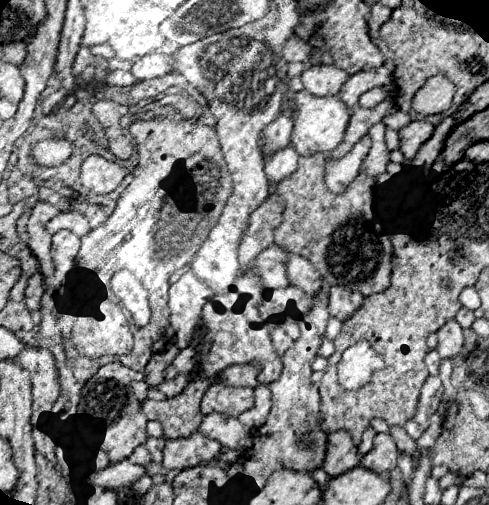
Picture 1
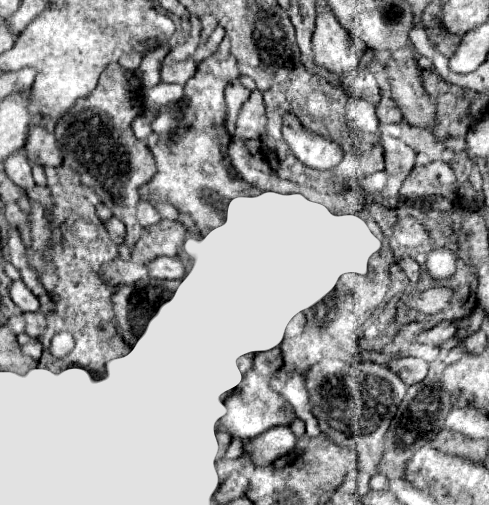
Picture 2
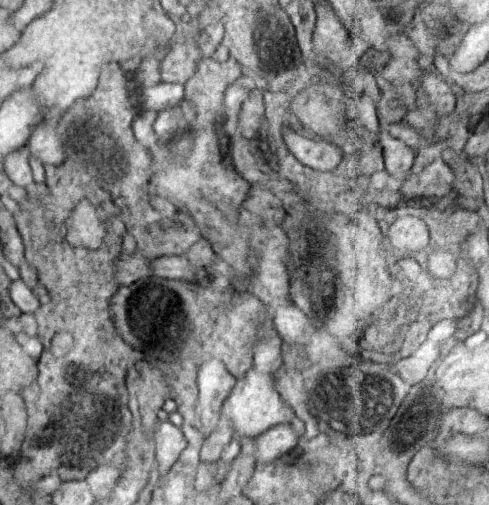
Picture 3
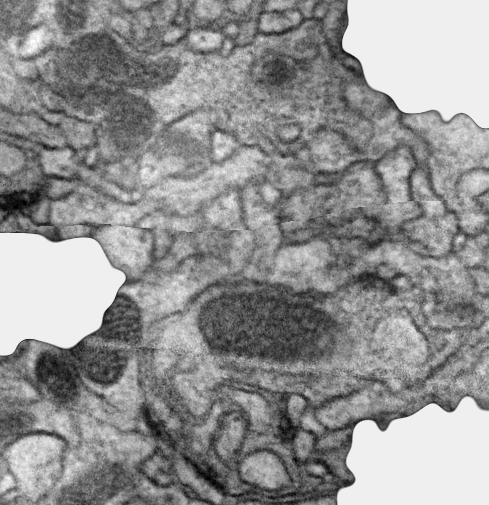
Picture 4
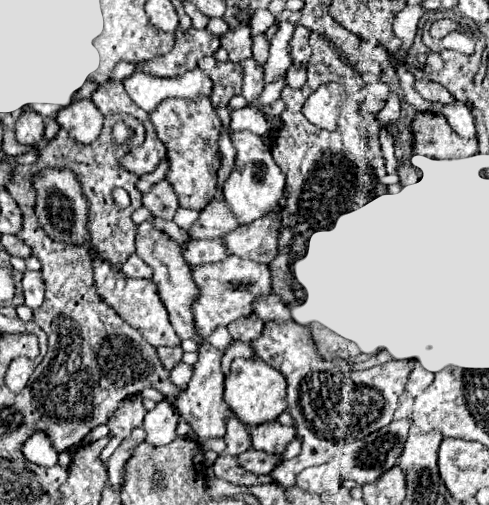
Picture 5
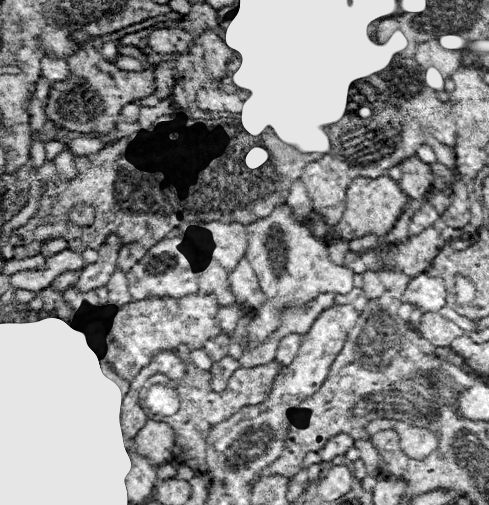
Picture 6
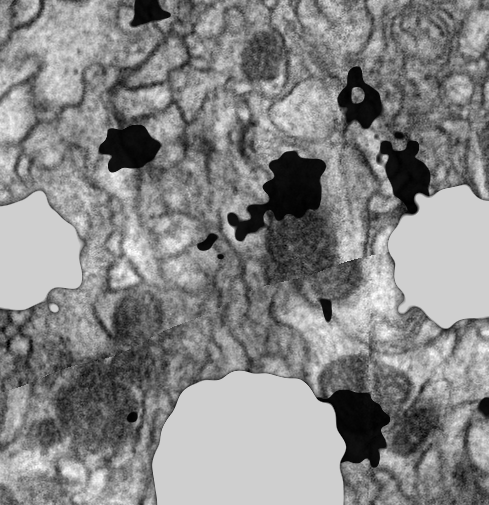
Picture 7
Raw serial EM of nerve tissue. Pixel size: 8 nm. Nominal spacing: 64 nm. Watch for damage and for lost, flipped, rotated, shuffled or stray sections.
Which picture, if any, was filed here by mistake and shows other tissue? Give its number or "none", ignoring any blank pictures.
none

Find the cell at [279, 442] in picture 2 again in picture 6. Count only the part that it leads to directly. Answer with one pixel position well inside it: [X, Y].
[417, 175]

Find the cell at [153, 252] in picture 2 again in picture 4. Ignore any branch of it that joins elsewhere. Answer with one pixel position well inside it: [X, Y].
[259, 218]

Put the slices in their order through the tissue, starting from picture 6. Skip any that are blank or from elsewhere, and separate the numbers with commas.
6, 5, 4, 7, 1, 3, 2

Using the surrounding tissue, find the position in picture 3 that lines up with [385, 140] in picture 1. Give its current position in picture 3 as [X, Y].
[193, 425]

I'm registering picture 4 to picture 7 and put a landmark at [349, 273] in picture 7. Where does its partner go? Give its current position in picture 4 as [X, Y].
[223, 337]

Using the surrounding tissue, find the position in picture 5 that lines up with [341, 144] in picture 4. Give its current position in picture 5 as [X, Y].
[129, 146]

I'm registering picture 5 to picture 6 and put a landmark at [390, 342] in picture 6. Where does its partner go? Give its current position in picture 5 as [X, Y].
[121, 371]

